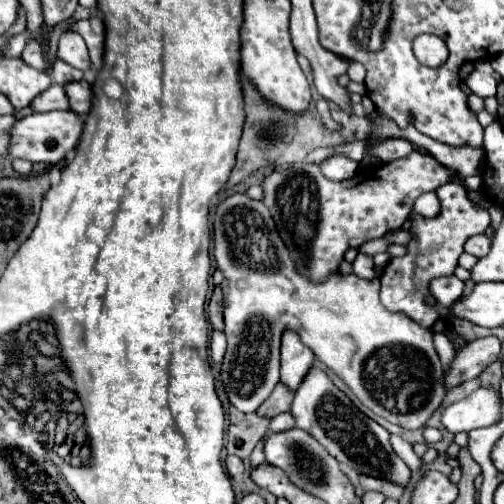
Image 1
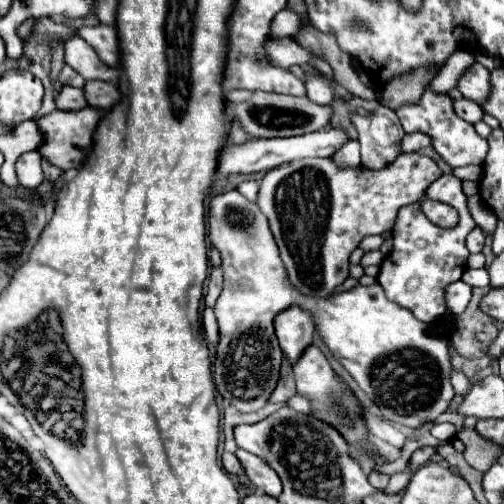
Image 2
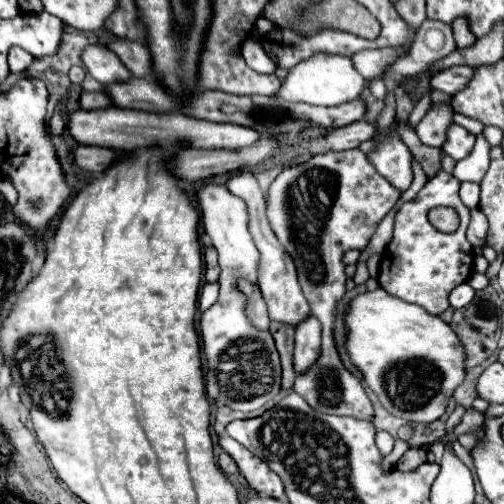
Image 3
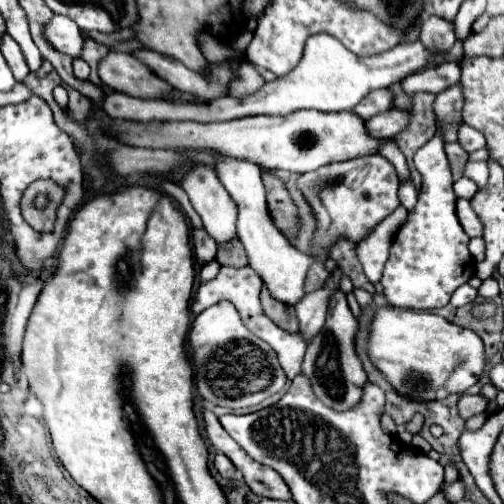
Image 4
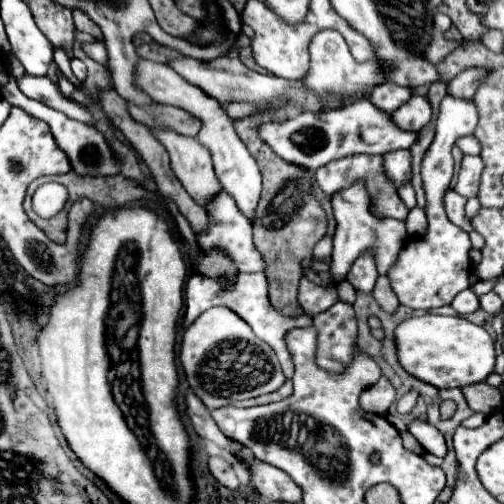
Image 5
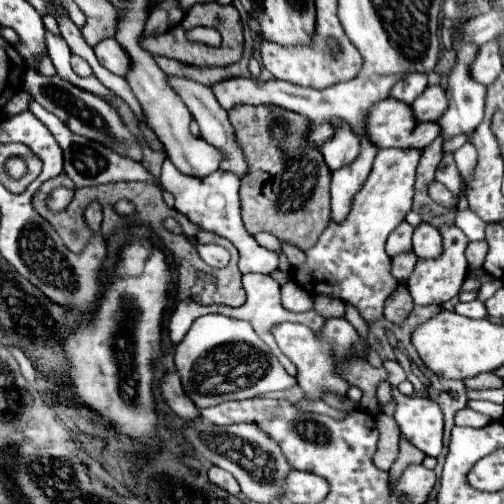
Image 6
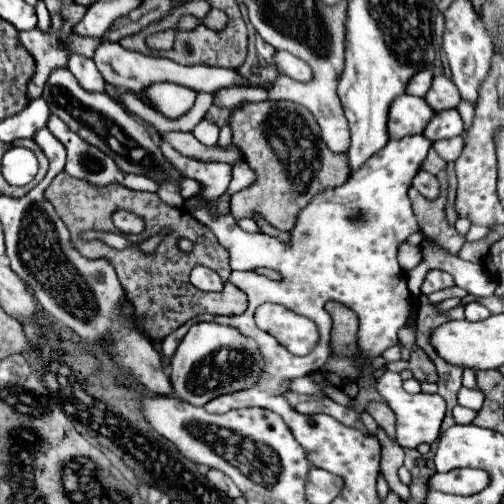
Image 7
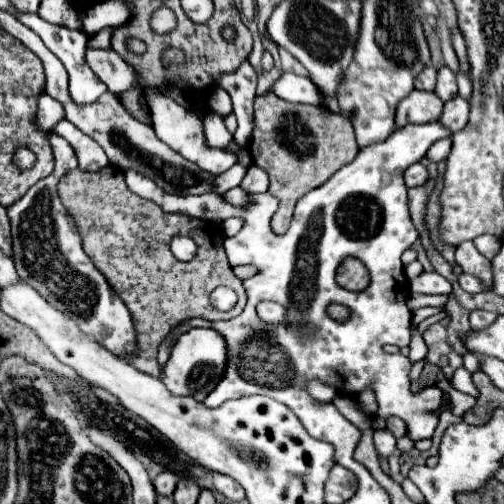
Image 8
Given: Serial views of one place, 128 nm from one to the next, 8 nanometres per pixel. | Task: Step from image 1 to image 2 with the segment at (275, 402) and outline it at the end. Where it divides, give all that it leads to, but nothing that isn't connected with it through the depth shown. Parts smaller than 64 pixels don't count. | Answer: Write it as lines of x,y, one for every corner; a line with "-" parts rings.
286,356
282,358
282,370
280,370
280,380
276,390
270,396
270,402
276,404
284,404
288,402
288,398
292,398
296,394
296,384
294,384
294,376
292,376
292,364
288,364

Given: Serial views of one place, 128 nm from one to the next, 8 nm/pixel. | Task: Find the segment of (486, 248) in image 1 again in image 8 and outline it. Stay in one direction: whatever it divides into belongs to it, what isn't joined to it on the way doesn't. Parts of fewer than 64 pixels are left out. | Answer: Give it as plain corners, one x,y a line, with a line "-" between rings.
420,162
412,164
412,166
404,172
404,182
406,182
408,188
420,186
420,184
424,184
426,180
428,180
428,172
426,172
426,168
424,168

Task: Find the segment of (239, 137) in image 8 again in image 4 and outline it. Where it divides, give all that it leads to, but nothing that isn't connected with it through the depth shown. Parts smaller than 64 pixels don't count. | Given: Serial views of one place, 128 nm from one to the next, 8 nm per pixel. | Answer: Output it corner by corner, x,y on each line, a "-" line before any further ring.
54,16
48,24
48,28
44,30
44,34
48,36
48,42
64,52
70,54
72,58
82,56
84,52
84,36
82,32
76,28
76,22
70,20
68,16

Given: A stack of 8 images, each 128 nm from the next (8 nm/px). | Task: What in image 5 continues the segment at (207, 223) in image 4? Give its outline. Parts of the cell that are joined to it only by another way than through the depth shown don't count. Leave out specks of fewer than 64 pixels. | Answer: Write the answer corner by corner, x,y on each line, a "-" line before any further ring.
154,132
154,136
164,144
170,154
170,164
174,176
186,188
186,192
204,206
218,190
220,182
214,174
212,154
196,140
180,136
178,132

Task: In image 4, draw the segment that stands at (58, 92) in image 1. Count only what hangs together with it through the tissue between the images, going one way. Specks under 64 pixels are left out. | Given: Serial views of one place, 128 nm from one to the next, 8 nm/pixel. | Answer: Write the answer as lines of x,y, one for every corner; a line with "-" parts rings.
314,34
308,38
304,56
300,64
282,78
276,78
274,82
266,82
256,94
244,96
244,98
232,98
224,96
212,102
200,102
200,104
172,104
166,100
144,100
144,98
132,98
124,96
122,92
110,90
104,102
104,112
114,120
192,120
192,122
228,122
238,120
244,116
258,116
258,114
270,114
270,116
286,116
296,110
312,108
320,112
340,112
340,110
352,110
360,100
378,88
388,88
394,82
400,82
408,74
426,68
434,60
434,54
420,42
410,44
398,44
396,48
376,54
376,56
356,56
340,44
334,36
328,34

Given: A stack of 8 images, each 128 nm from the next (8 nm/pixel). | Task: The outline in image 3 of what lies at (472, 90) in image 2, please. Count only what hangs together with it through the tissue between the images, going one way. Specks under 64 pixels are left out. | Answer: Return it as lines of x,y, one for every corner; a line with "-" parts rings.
453,66
433,75
430,80
430,88
452,96
454,92
462,90
468,84
472,74
474,74
472,66

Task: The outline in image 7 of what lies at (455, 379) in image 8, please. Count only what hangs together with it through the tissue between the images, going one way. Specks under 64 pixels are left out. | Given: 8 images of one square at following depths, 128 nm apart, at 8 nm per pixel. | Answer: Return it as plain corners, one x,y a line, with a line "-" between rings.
466,386
460,388
458,404
464,404
466,408
472,408
472,410
480,410
482,402
484,402
484,394
478,388
466,388

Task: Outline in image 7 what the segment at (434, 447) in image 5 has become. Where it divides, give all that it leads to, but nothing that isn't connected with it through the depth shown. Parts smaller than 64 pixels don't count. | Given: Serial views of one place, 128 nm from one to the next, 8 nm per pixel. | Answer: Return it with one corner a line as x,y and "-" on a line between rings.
386,370
378,380
376,380
376,388
380,388
382,398
386,400
386,404
394,410
396,414
396,438
400,440
402,448
416,448
422,442
432,444
438,434
440,434
440,424
446,412
446,402
440,394
426,394
426,392
418,392
418,394
408,394
402,388
402,378
398,372
390,372

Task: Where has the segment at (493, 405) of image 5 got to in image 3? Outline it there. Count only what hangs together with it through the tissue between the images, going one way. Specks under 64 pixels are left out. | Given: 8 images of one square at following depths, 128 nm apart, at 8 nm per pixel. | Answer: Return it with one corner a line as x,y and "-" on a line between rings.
466,408
460,424
458,424
452,432
454,432
454,434
466,434
466,432
478,428
482,422
484,422
484,414
482,414
482,412
478,412
478,410
474,410
474,408

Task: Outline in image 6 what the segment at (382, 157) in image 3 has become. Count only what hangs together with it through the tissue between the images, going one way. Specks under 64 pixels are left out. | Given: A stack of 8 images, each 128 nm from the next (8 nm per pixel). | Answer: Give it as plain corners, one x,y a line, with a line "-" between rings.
420,224
420,226
414,230
412,244
414,244
414,254
416,254
420,260
436,258
436,256
440,256
440,252
442,252
442,236
440,236
440,232
438,232
434,226
430,226
430,224

